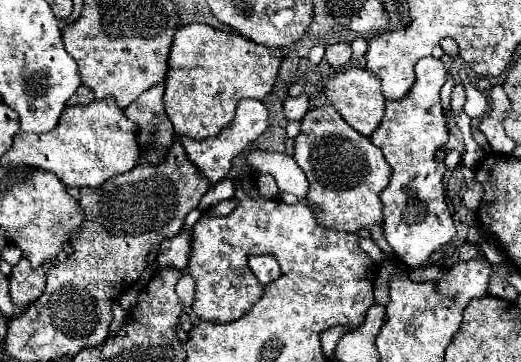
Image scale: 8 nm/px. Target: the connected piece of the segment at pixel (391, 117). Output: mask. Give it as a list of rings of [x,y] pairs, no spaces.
[[[421,58],[415,66],[415,74],[417,80],[407,96],[385,102],[385,116],[371,134],[371,142],[383,152],[391,166],[391,180],[379,194],[383,202],[383,238],[393,248],[395,256],[413,270],[421,268],[435,248],[455,238],[455,224],[443,186],[447,166],[435,160],[435,152],[445,148],[449,138],[439,100],[439,90],[445,84],[448,71],[437,58]]]

